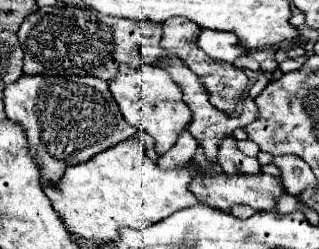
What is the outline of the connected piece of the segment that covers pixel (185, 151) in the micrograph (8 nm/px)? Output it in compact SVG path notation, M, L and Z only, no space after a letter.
M185 129L179 135L177 143L165 155L159 157L157 165L161 169L179 169L179 165L187 165L187 161L193 161L195 151L197 151L197 141L189 133L189 129Z

